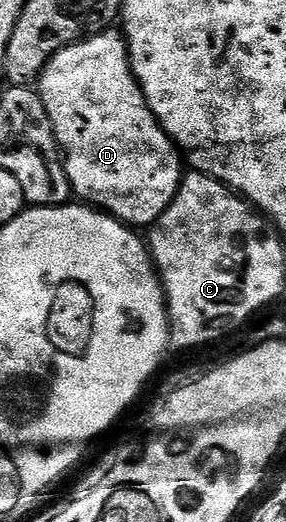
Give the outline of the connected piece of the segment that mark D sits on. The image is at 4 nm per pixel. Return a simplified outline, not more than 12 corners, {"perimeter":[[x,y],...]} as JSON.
{"perimeter":[[121,30],[58,51],[38,92],[72,192],[151,227],[182,157]]}

